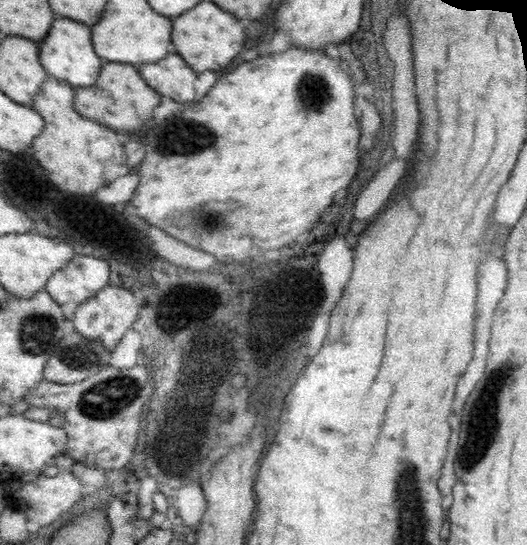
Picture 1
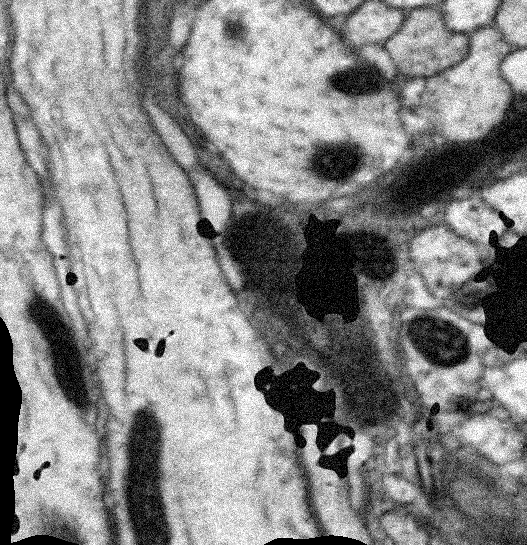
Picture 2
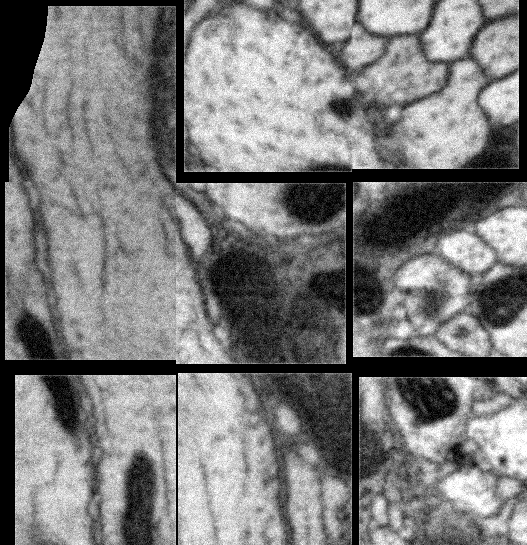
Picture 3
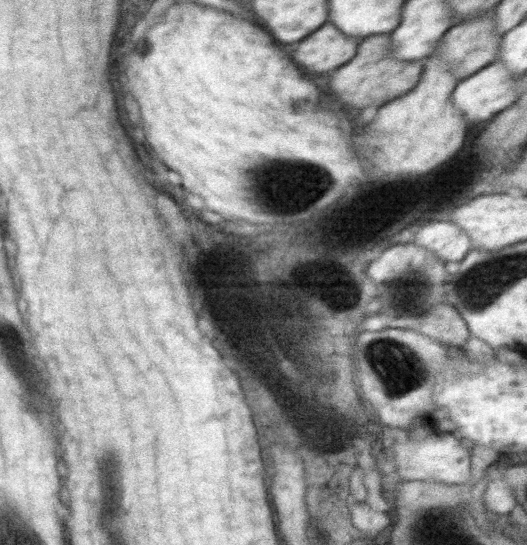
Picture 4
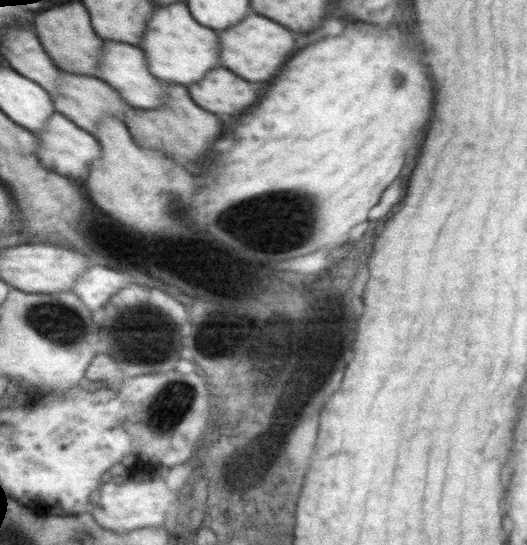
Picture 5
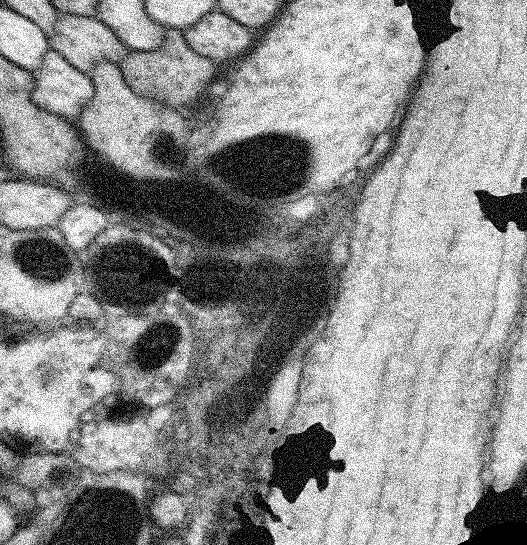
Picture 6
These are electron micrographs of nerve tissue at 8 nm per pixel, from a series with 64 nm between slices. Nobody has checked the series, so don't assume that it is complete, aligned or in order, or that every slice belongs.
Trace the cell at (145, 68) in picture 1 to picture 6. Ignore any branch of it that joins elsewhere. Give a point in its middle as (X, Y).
(218, 36)

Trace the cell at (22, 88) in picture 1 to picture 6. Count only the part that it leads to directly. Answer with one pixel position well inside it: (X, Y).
(85, 42)

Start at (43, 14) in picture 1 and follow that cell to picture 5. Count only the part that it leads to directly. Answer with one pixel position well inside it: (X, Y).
(66, 34)

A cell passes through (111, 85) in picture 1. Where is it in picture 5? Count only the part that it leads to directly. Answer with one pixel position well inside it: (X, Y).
(178, 129)

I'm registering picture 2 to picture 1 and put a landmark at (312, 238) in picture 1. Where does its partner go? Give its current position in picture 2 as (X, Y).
(236, 182)

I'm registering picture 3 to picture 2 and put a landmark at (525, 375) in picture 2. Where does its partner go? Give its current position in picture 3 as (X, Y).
(515, 429)

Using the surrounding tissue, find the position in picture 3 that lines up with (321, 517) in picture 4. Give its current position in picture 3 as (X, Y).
(336, 538)

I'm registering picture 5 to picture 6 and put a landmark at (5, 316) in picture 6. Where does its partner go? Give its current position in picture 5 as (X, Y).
(21, 380)

